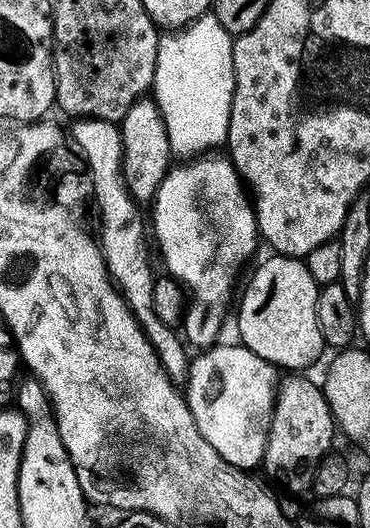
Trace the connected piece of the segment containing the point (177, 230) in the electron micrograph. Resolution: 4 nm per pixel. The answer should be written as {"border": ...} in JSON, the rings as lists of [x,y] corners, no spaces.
{"border":[[[203,155],[186,163],[176,164],[160,183],[155,193],[155,237],[159,240],[159,249],[163,252],[166,272],[180,285],[189,290],[189,300],[181,322],[181,333],[192,346],[210,347],[220,340],[223,320],[227,317],[227,304],[231,301],[231,292],[235,289],[235,280],[243,269],[243,264],[261,245],[259,225],[255,222],[255,206],[245,182],[235,165],[226,156]]]}

